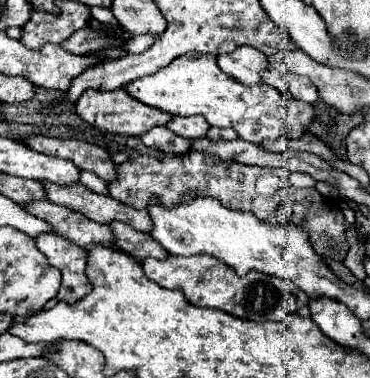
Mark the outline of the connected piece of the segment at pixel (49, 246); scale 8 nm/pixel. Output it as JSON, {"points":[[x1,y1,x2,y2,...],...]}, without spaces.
{"points":[[39,234,35,238,37,248,47,256,49,264,61,270,61,288,57,294,57,300,63,302,77,302,85,294,91,292,91,282,85,274,87,264,87,250,67,242,67,238,57,234]]}

